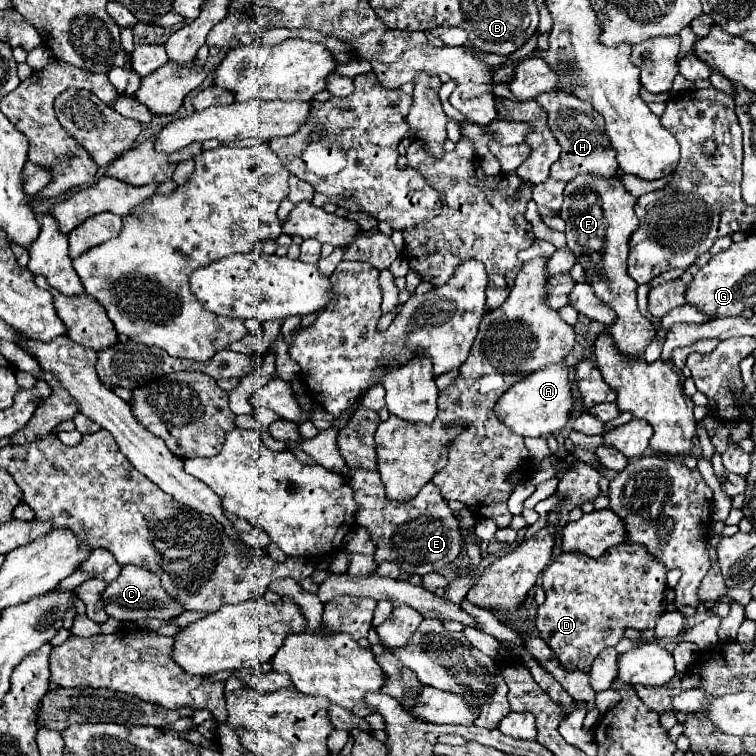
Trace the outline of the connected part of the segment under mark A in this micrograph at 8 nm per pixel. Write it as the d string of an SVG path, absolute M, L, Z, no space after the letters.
M559 363L559 365L549 365L545 369L539 369L527 375L525 379L517 381L509 391L505 391L499 397L495 405L495 413L497 419L505 423L505 427L515 435L543 437L543 435L557 433L565 427L571 407L573 401L571 401L571 387L567 379L567 365Z

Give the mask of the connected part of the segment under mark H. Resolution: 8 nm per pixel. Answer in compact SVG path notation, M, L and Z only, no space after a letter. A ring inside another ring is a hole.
M539 93L535 101L547 111L547 125L555 139L561 145L561 157L551 167L551 177L557 181L571 181L581 173L597 173L601 177L615 177L617 169L617 151L611 149L609 137L605 135L603 117L593 111L587 101L579 101L569 93Z

